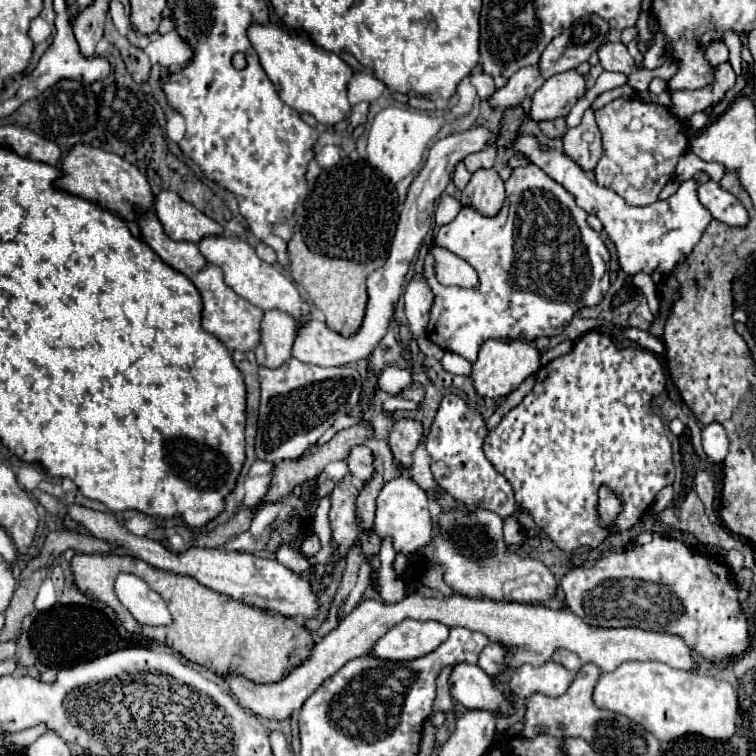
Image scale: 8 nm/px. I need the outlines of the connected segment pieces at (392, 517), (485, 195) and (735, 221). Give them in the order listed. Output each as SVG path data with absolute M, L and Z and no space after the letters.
M395 477L383 485L377 497L377 511L375 511L375 535L379 539L391 537L395 553L409 555L413 561L423 559L417 551L427 547L431 543L431 515L429 515L429 503L427 493L411 479L407 477Z
M479 169L473 173L469 185L463 189L461 205L475 207L483 215L495 215L503 207L505 187L497 169Z
M707 181L699 185L697 197L701 205L713 215L713 219L723 221L731 227L743 227L747 223L747 211L743 209L743 205L731 193L719 189L717 183Z

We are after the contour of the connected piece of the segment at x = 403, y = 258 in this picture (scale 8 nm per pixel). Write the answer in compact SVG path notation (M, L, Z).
M479 125L479 127L471 127L467 131L461 131L461 133L453 133L453 135L445 137L445 139L439 139L431 145L429 157L427 157L423 169L419 171L419 175L415 177L415 181L409 187L405 207L399 215L399 223L397 223L397 231L395 231L395 237L393 237L389 259L381 269L377 269L375 273L371 273L367 277L369 301L367 301L365 321L363 321L359 333L355 333L351 337L343 337L339 333L333 333L323 321L313 319L307 325L301 325L297 335L295 335L295 343L293 343L293 351L291 351L295 359L299 359L303 363L313 363L313 365L349 365L349 363L357 363L357 361L369 357L369 353L375 349L375 345L387 333L387 327L389 327L391 317L393 317L395 303L401 295L403 281L405 281L405 275L409 271L409 263L415 257L423 237L431 229L431 219L433 219L433 213L435 213L435 201L445 191L445 187L451 179L451 171L469 153L483 151L489 145L497 145L497 141L499 141L497 131L491 131L491 129Z

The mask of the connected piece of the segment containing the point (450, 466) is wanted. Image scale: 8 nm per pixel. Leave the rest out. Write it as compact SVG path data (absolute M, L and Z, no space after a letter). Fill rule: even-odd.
M455 393L445 395L439 403L431 431L425 439L425 447L431 457L431 471L437 483L469 511L487 509L497 513L501 519L507 519L517 513L517 501L509 481L489 463L483 453L485 435L487 425L483 415L471 409L463 397Z

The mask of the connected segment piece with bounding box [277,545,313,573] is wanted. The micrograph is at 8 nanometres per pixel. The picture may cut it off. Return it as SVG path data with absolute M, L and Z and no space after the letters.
M283 545L283 547L277 551L277 561L279 561L281 565L297 571L297 573L299 573L299 571L311 571L311 569L313 569L313 565L311 565L305 557L301 557L301 553L289 549L287 545Z

